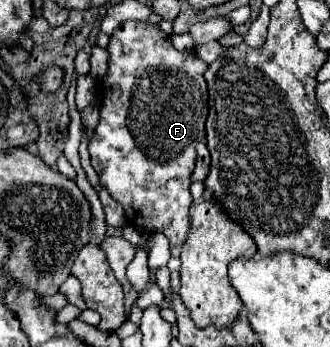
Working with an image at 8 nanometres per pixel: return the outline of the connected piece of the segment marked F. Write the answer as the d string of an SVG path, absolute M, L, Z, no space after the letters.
M123 22L121 28L117 28L111 36L111 42L107 46L109 50L109 70L107 74L103 76L103 80L97 84L99 88L99 98L101 98L101 120L95 128L95 134L93 138L89 140L89 154L91 154L91 166L97 170L99 178L101 178L101 184L109 190L109 194L113 196L113 200L117 200L123 210L125 210L125 216L129 220L129 224L133 224L135 228L147 232L147 234L153 234L153 232L161 232L167 236L171 248L175 246L181 246L185 242L185 236L187 236L187 228L189 228L189 208L191 208L191 194L189 194L189 176L193 172L193 166L195 166L195 146L197 142L205 140L205 118L207 118L207 82L205 82L205 70L207 70L207 64L195 54L195 52L179 52L173 48L171 40L167 34L159 32L157 26L149 24L149 22Z

